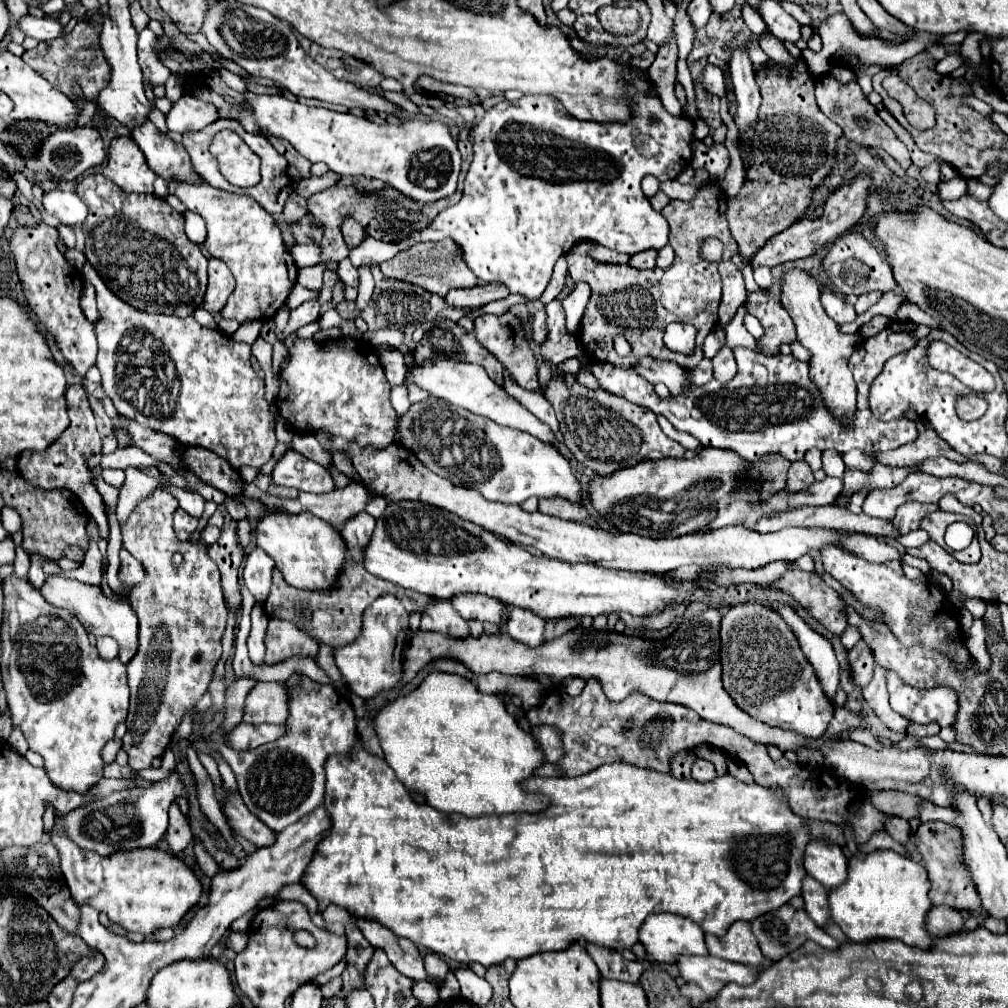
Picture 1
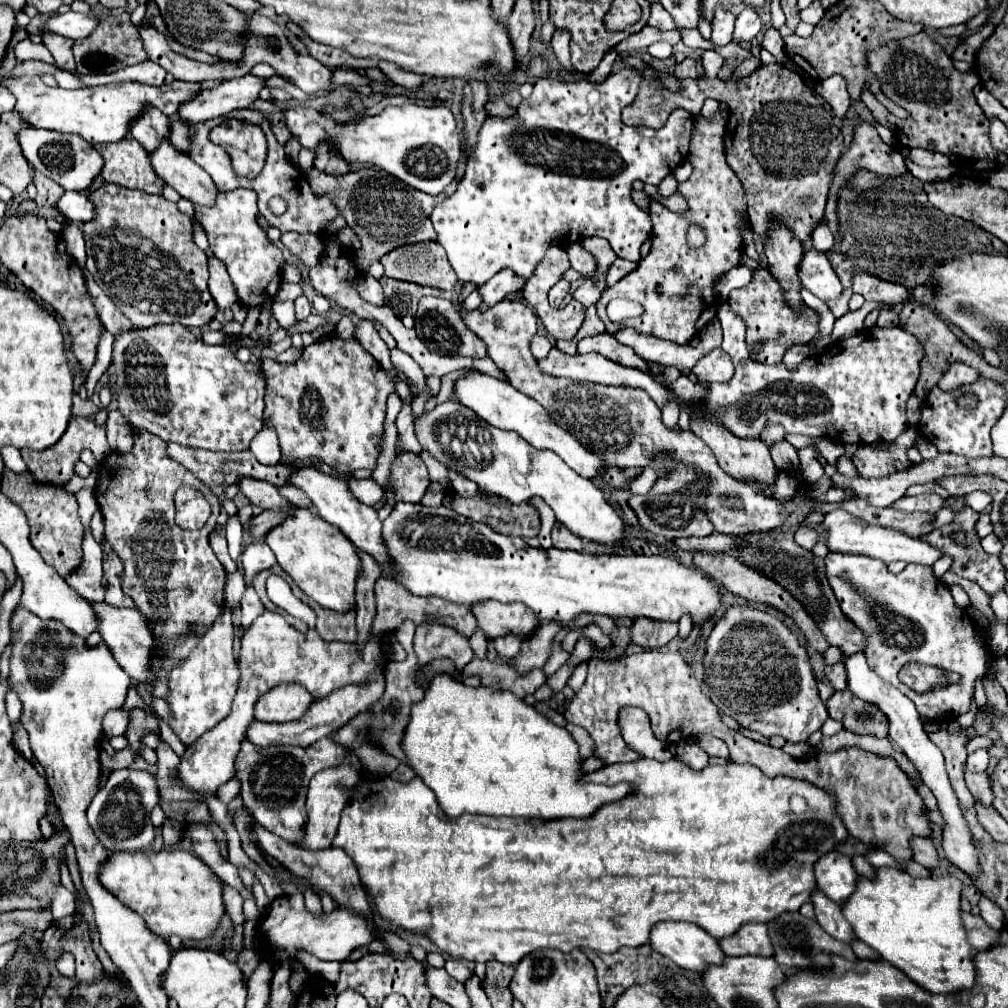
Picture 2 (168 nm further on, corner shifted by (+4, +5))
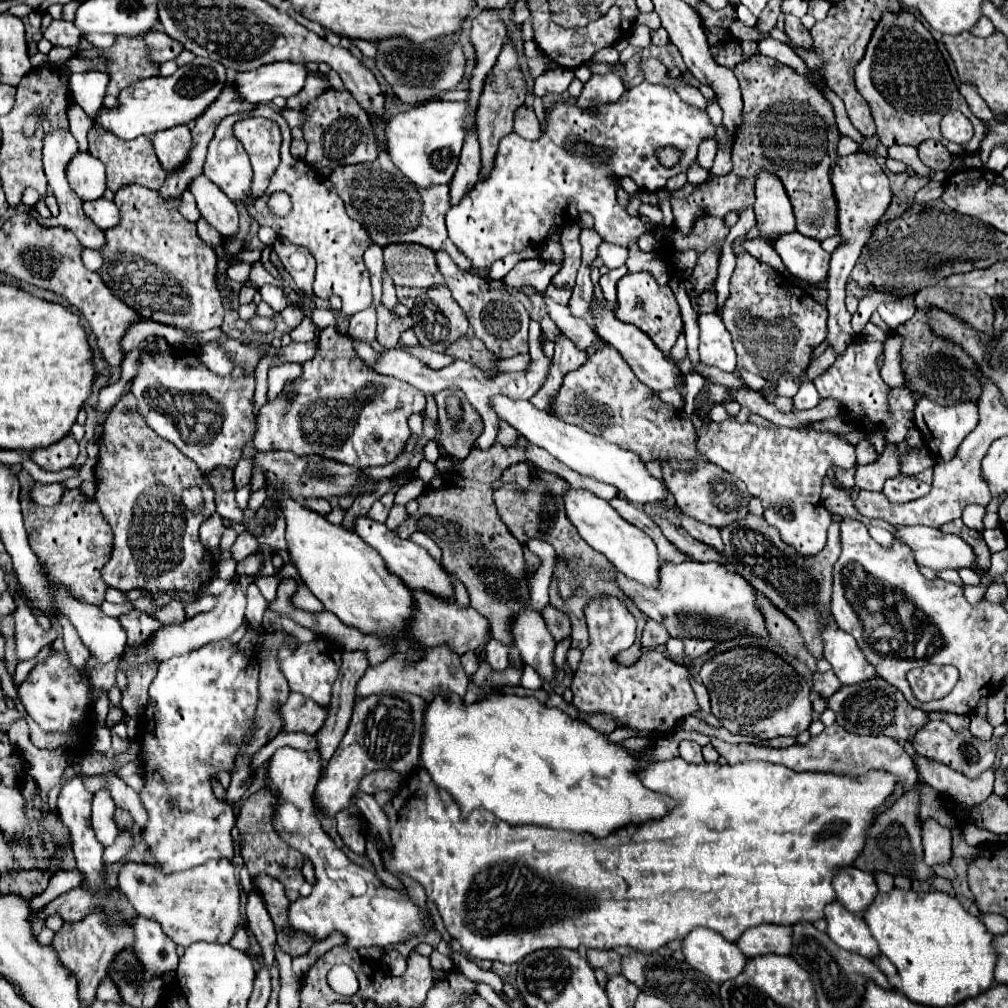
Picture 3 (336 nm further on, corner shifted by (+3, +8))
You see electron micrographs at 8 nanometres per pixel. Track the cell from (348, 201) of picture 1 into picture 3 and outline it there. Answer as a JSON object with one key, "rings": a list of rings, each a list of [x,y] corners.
{"rings":[[[388,153],[378,157],[378,163],[358,163],[346,165],[332,171],[330,181],[334,183],[338,195],[342,197],[346,207],[368,207],[368,229],[374,231],[376,227],[376,245],[384,247],[390,243],[420,243],[430,249],[444,249],[460,269],[470,269],[470,261],[462,251],[454,247],[454,243],[446,235],[444,217],[450,209],[450,189],[448,185],[438,187],[420,187],[406,179],[394,163],[390,161]]]}

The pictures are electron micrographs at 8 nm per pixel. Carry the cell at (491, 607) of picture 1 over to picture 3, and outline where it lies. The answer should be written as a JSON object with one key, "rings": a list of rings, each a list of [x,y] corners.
{"rings":[[[532,609],[520,611],[520,615],[512,623],[512,637],[514,645],[522,653],[524,663],[536,669],[536,673],[546,683],[552,683],[556,677],[556,665],[554,665],[556,641],[550,635],[542,615]]]}

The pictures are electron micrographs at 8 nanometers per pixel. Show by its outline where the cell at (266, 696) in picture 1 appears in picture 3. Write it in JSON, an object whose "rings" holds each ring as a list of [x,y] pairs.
{"rings":[[[290,693],[288,701],[280,707],[280,713],[284,719],[284,731],[316,735],[326,721],[328,709],[318,707],[318,703],[300,693]]]}

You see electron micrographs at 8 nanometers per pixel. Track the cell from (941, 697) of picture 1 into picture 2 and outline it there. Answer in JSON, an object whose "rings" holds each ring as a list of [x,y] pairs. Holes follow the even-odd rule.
{"rings":[[[853,554],[825,556],[827,580],[841,604],[841,610],[867,636],[867,662],[891,686],[899,688],[917,706],[927,720],[957,718],[969,712],[975,678],[987,672],[987,644],[973,638],[975,628],[967,612],[961,610],[949,592],[949,586],[933,576],[929,566],[907,564],[903,572],[891,574],[879,560]],[[907,662],[923,662],[961,674],[959,684],[933,686],[929,692],[915,694],[899,682],[897,672]]]}

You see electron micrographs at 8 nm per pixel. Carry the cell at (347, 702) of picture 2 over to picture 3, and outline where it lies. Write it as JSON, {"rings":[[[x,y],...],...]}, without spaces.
{"rings":[[[426,647],[426,655],[414,665],[406,667],[404,655],[396,653],[388,657],[384,663],[376,667],[368,667],[364,677],[358,681],[356,695],[366,697],[372,693],[384,693],[384,691],[404,691],[404,693],[414,693],[422,697],[426,703],[432,703],[436,697],[448,699],[452,693],[464,699],[466,687],[468,687],[468,677],[460,665],[460,655],[454,655],[454,651],[448,651],[446,647]]]}

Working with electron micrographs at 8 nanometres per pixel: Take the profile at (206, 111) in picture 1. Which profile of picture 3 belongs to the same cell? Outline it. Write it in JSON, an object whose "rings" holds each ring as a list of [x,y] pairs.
{"rings":[[[270,63],[236,75],[236,91],[250,103],[272,103],[274,97],[296,95],[308,77],[306,63]]]}

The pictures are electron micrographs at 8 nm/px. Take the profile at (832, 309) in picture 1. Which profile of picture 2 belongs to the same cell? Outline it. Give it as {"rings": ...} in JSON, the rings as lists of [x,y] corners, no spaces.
{"rings":[[[807,248],[799,266],[799,276],[803,286],[823,302],[841,298],[843,286],[823,252],[815,248]]]}

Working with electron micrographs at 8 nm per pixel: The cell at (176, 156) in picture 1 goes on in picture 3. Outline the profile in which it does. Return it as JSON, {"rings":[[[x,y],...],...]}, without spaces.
{"rings":[[[200,175],[192,181],[190,191],[196,197],[202,217],[224,237],[232,239],[238,233],[238,211],[236,205],[206,177]]]}

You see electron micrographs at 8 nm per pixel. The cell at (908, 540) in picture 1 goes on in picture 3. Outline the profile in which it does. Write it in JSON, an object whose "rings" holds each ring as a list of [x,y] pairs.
{"rings":[[[968,505],[968,507],[964,509],[964,513],[962,513],[962,521],[964,521],[966,526],[970,527],[970,529],[981,532],[984,529],[982,522],[982,519],[984,519],[984,513],[986,513],[984,507],[980,507],[980,505]]]}

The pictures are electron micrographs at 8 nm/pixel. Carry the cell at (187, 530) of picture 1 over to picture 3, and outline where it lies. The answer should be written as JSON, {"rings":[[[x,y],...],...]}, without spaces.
{"rings":[[[190,487],[184,491],[184,497],[182,497],[182,503],[188,507],[188,509],[202,509],[202,491],[198,487]]]}

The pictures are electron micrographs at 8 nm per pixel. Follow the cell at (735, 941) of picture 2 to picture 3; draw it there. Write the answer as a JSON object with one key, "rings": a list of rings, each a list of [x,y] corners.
{"rings":[[[762,925],[762,927],[752,927],[746,929],[746,933],[738,939],[736,943],[740,951],[752,959],[758,955],[790,955],[792,949],[792,927],[788,925]]]}

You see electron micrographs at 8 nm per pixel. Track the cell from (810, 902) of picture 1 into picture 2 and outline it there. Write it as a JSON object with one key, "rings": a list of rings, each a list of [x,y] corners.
{"rings":[[[813,890],[811,902],[815,908],[815,918],[827,934],[831,934],[833,938],[837,938],[845,944],[851,944],[851,940],[855,940],[855,934],[853,934],[849,922],[843,918],[839,904],[829,900],[821,890]]]}

